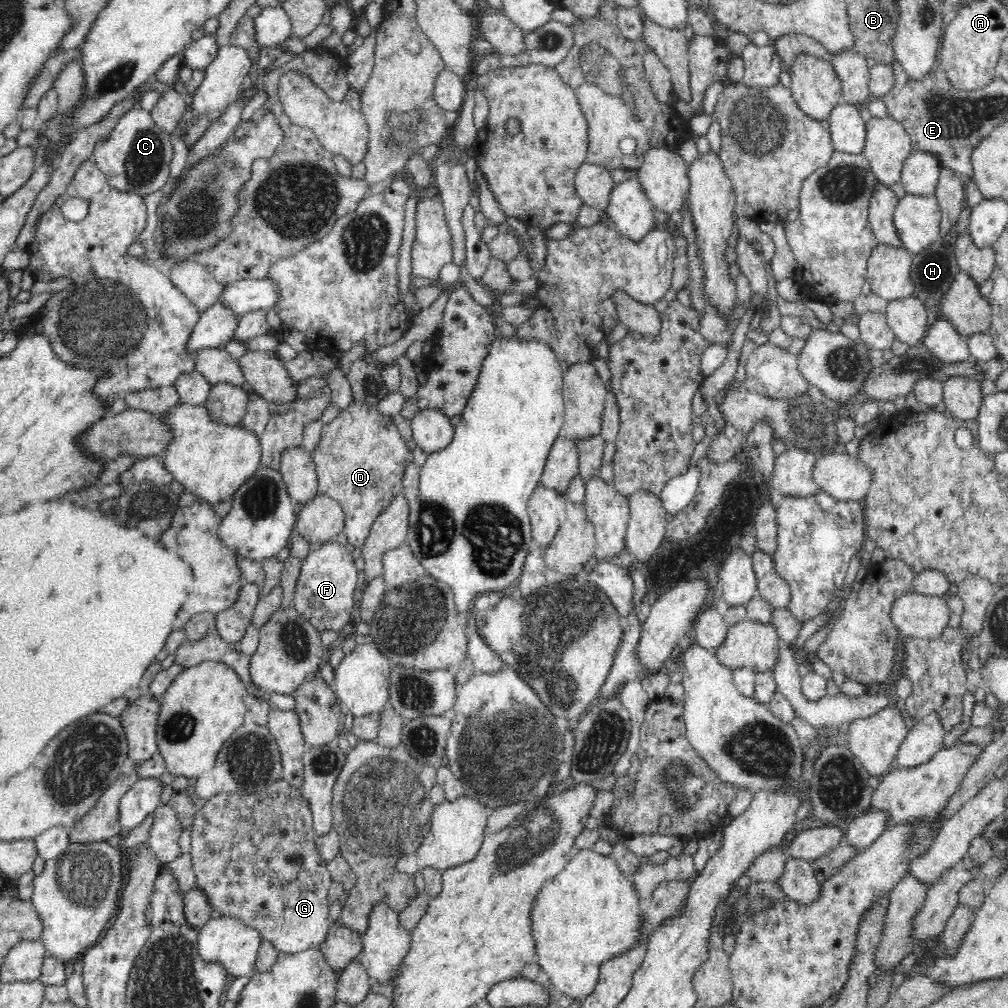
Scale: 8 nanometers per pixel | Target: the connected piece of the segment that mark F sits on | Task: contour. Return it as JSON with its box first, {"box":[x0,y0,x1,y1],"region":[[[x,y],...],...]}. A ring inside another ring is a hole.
{"box":[293,542,358,634],"region":[[[330,542],[313,547],[310,554],[301,561],[300,576],[296,580],[293,606],[300,611],[319,633],[333,630],[340,634],[350,622],[352,608],[355,605],[358,570],[354,558],[344,545]]]}

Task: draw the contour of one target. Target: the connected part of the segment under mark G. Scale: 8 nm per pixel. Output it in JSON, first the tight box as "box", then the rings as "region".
{"box":[191,776,332,953],"region":[[[280,776],[272,783],[268,783],[262,792],[250,792],[242,794],[240,791],[218,791],[206,799],[202,808],[195,812],[192,826],[191,837],[191,861],[195,872],[195,886],[200,889],[208,899],[210,906],[215,914],[219,916],[229,916],[230,918],[240,919],[246,926],[258,932],[262,939],[268,939],[279,950],[279,952],[297,953],[308,947],[320,947],[325,939],[329,927],[332,925],[328,915],[328,889],[332,878],[327,868],[326,859],[320,855],[317,848],[317,834],[313,825],[312,809],[308,799],[304,797],[301,787],[294,787],[288,780]]]}

